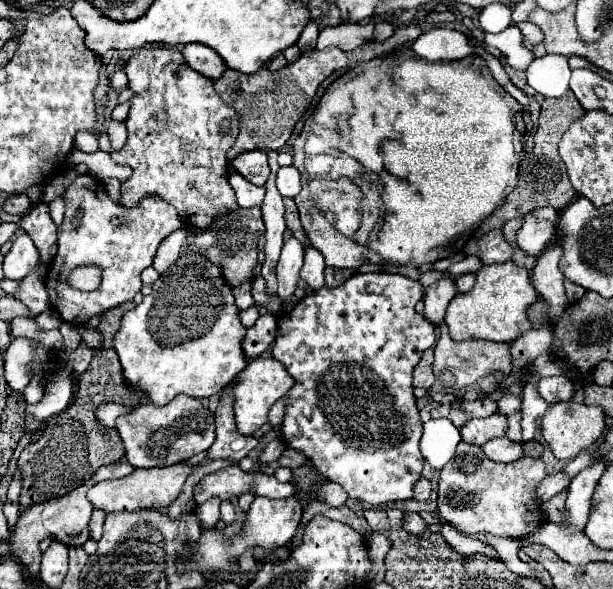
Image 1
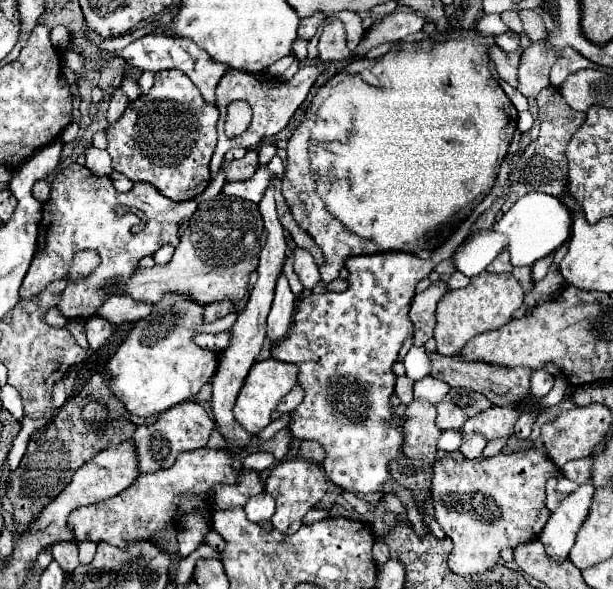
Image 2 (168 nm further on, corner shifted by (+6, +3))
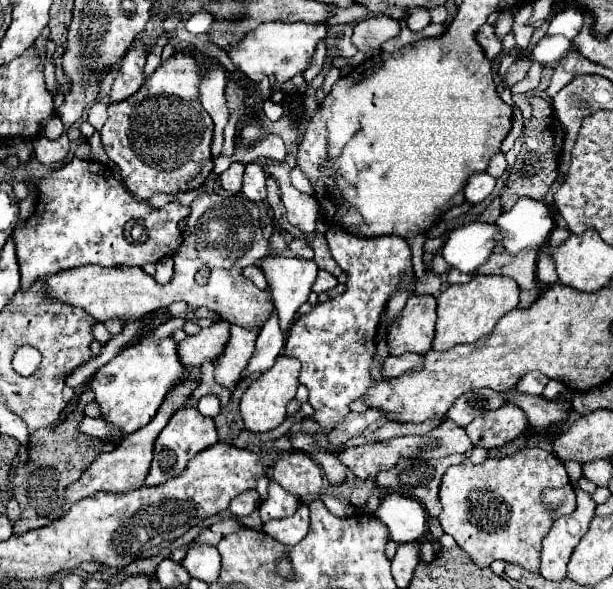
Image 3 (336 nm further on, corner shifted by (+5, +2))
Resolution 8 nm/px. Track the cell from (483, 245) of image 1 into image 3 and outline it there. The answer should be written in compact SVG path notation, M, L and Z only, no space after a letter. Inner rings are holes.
M524 249L522 255L510 255L508 251L496 251L490 261L480 265L478 273L484 275L506 275L512 277L520 289L536 287L536 257L538 253L532 249Z

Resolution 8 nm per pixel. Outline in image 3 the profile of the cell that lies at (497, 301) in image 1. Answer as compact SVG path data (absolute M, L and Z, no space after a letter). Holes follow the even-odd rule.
M474 275L464 285L450 285L446 291L438 295L438 321L432 349L448 351L458 343L474 343L486 337L494 325L518 305L520 289L518 285L504 275Z

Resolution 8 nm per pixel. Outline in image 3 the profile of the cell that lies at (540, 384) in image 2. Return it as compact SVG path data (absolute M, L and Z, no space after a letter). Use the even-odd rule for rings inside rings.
M532 371L532 373L524 375L524 377L518 381L516 391L520 391L520 393L528 393L528 395L542 395L546 383L548 383L548 377L544 377L544 373L540 373L540 371Z

